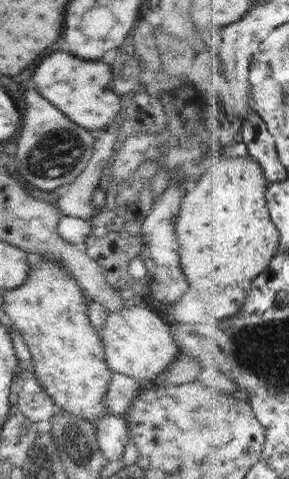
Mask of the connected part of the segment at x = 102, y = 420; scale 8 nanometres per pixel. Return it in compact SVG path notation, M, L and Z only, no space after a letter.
M102 415L96 422L99 449L109 461L121 460L130 440L128 423L123 415Z

